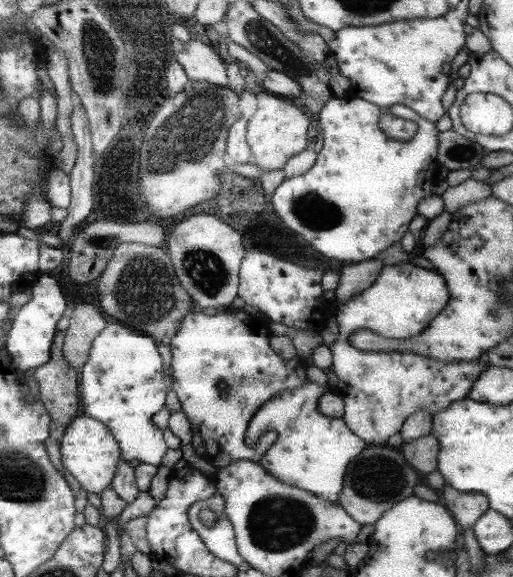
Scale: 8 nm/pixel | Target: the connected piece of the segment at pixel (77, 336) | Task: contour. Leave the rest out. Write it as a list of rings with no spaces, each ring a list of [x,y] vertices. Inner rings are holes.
[[[81,305],[75,309],[71,319],[71,329],[67,331],[67,345],[65,355],[77,370],[82,371],[92,357],[95,340],[109,328],[110,322],[95,305]]]

